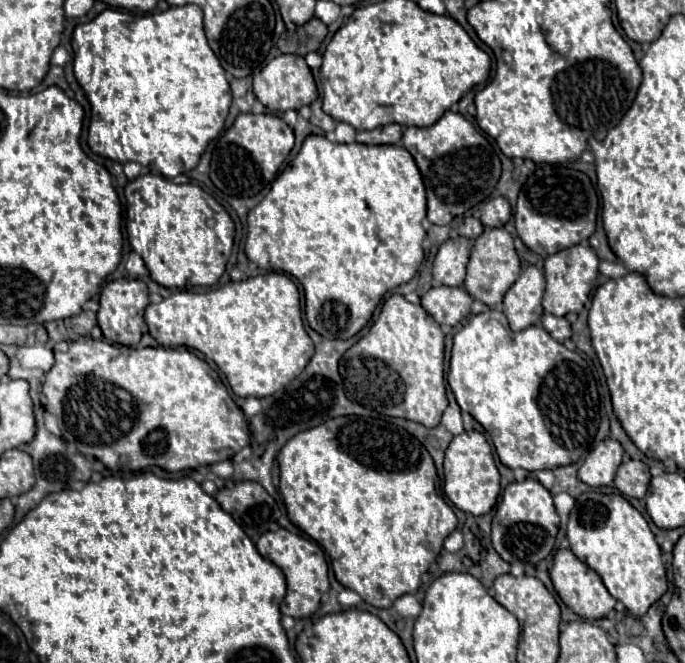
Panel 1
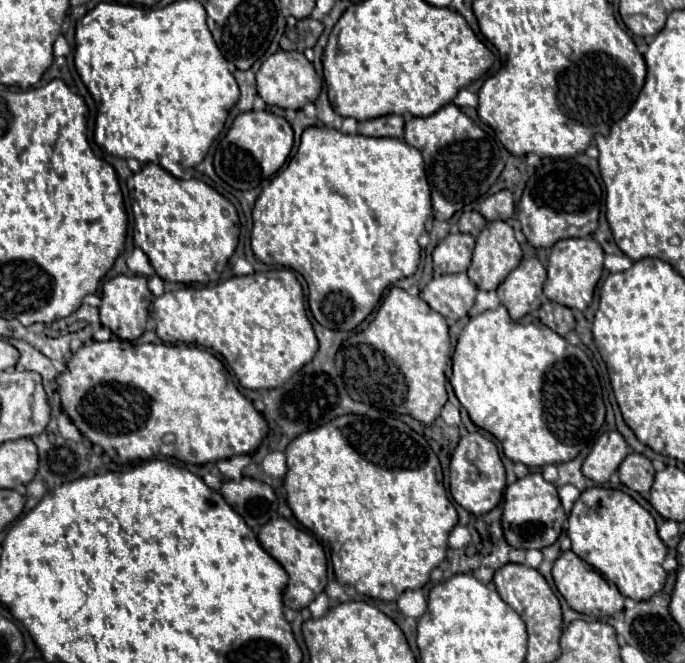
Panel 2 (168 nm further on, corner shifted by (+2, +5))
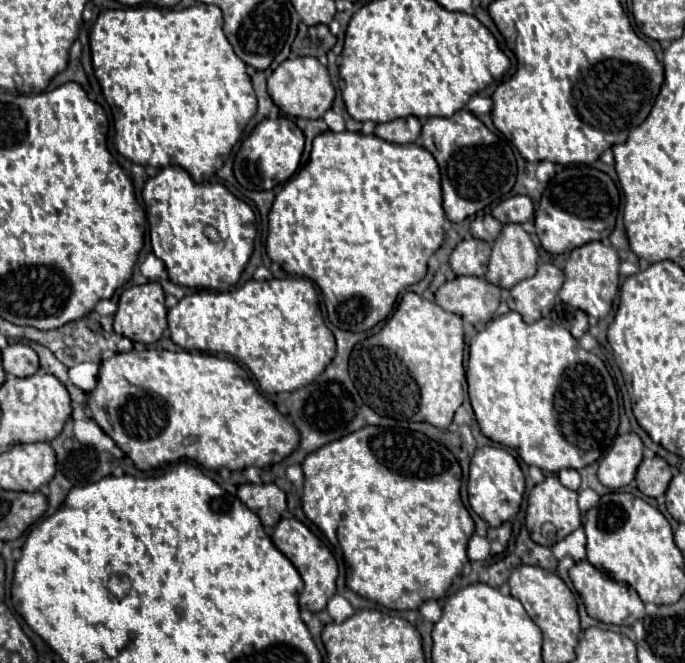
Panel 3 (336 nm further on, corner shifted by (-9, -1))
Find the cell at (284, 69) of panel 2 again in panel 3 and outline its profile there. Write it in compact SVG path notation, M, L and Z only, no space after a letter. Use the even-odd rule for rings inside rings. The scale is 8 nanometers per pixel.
M297 56L281 62L267 78L267 90L283 114L299 118L321 118L331 108L335 98L335 88L331 84L327 68L313 56Z

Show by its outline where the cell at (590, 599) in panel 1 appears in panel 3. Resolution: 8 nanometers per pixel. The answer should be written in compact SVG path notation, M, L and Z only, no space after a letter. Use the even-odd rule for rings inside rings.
M587 560L575 562L575 566L569 570L569 576L571 576L571 582L573 582L575 590L579 592L581 600L585 604L585 610L591 618L605 622L605 624L615 624L615 626L631 626L633 622L645 618L643 602L637 596L637 592L631 590L627 584L615 582L611 576L607 576L605 572L591 566Z

